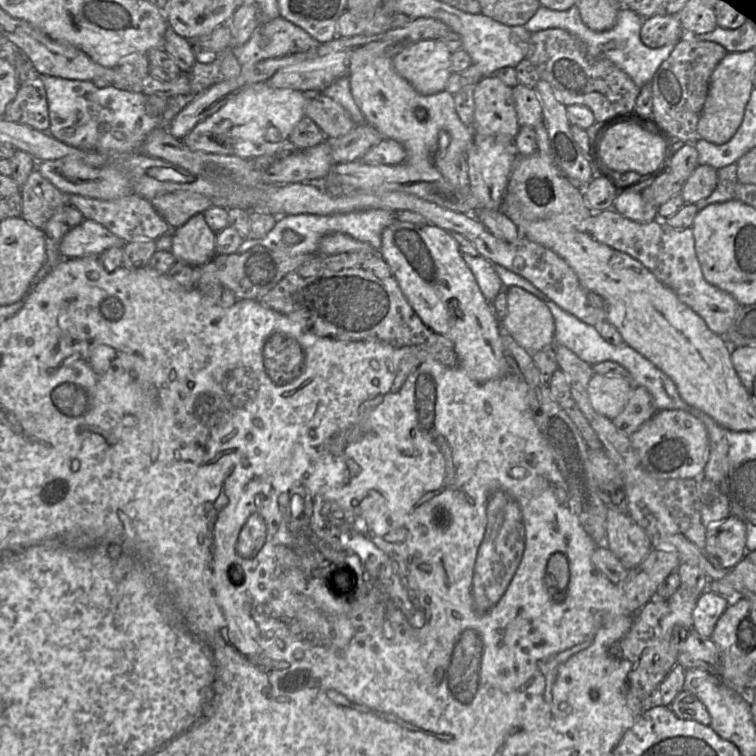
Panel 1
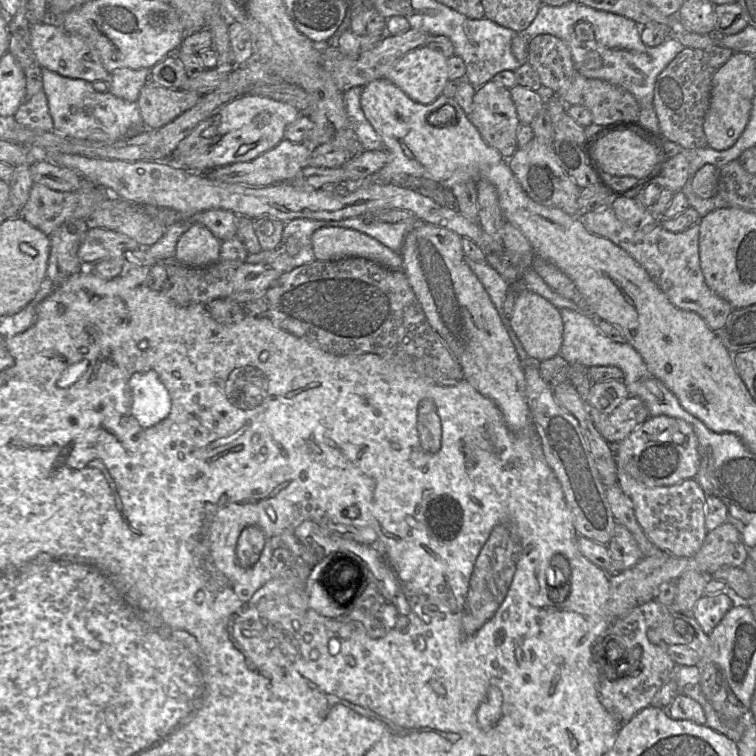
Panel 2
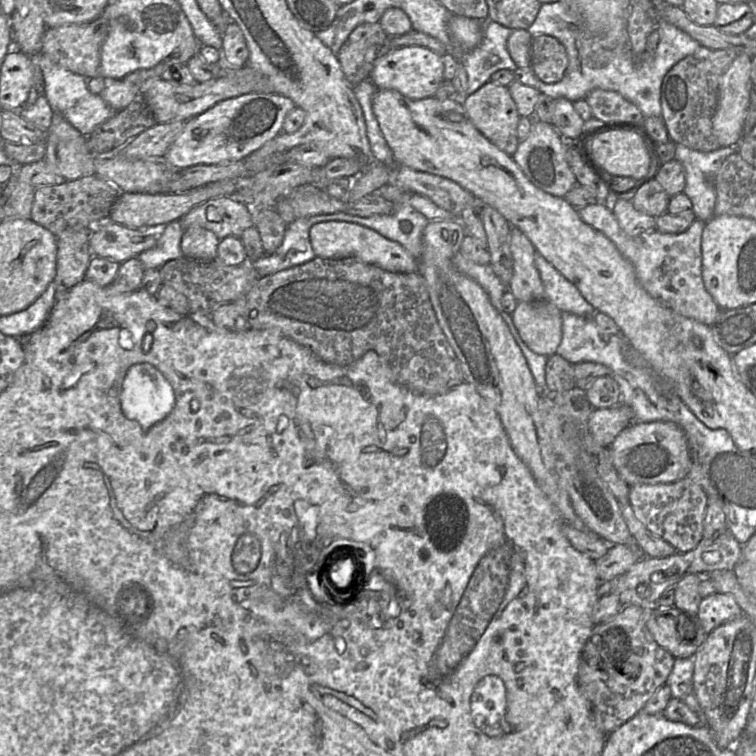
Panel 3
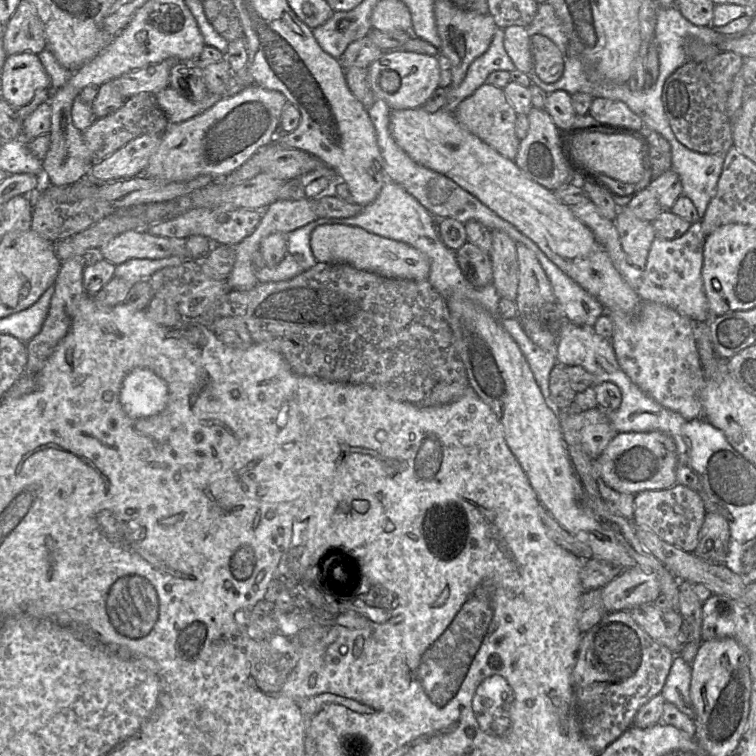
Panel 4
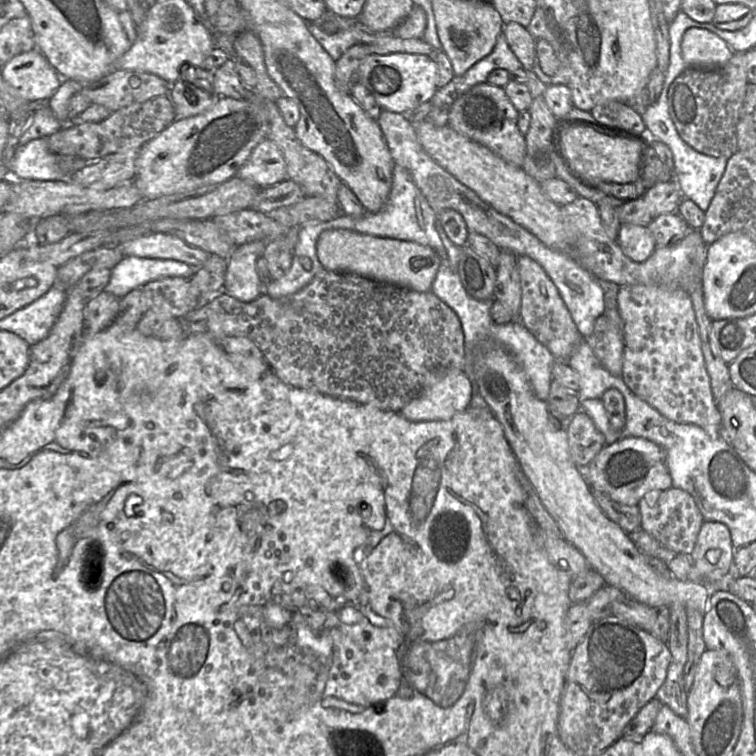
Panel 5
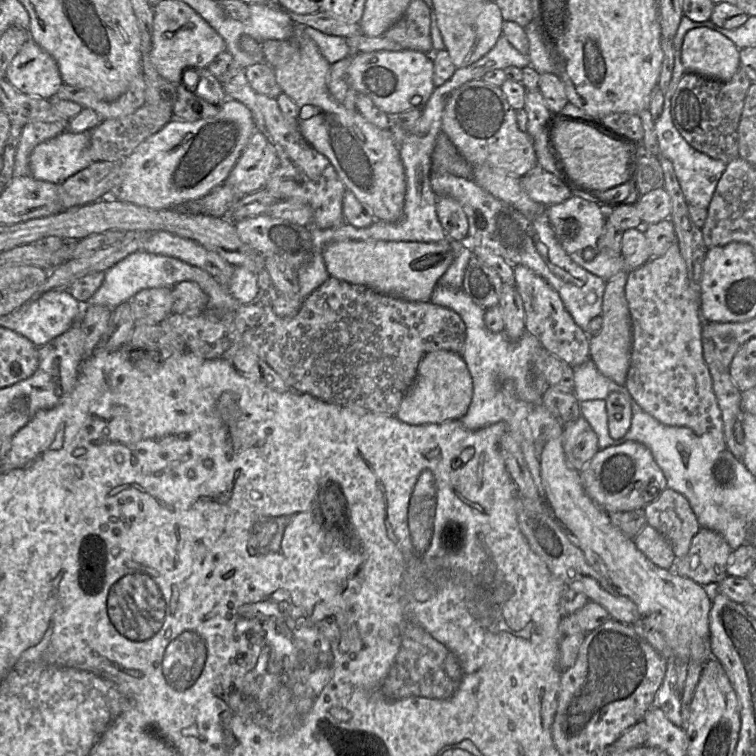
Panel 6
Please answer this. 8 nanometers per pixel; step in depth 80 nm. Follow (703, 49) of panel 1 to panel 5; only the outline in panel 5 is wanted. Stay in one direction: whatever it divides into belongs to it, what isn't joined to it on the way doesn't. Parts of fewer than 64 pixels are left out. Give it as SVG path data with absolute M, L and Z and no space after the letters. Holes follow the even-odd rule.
M734 53L722 66L687 66L668 89L669 115L682 140L711 157L728 159L736 153L736 127L748 83L743 53Z

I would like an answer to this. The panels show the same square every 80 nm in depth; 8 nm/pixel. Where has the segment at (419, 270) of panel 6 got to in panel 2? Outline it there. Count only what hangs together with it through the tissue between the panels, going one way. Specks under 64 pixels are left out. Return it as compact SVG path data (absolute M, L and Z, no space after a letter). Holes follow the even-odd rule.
M322 227L313 233L311 241L315 259L320 261L361 257L393 270L402 270L403 260L400 252L353 229Z

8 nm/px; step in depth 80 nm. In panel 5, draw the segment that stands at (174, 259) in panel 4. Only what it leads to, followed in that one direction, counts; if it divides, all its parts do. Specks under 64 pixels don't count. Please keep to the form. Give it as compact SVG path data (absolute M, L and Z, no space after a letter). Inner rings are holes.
M127 256L111 269L110 280L104 290L121 299L151 281L167 277L191 278L196 270L177 260Z

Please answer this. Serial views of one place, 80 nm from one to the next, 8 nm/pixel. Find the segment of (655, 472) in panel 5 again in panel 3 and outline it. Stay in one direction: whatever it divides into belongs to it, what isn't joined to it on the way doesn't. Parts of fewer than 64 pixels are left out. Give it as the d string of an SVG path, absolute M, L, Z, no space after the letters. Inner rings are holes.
M673 422L631 423L609 446L612 464L629 486L670 484L688 476L692 461L685 432Z

